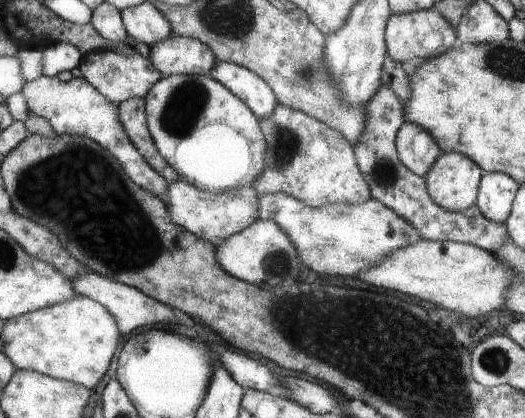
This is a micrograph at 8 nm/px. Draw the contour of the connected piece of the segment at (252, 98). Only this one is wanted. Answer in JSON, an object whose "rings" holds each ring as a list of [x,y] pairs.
{"rings":[[[218,60],[208,76],[227,85],[236,96],[241,97],[262,121],[270,118],[278,106],[279,99],[274,89],[259,74],[243,65]]]}

